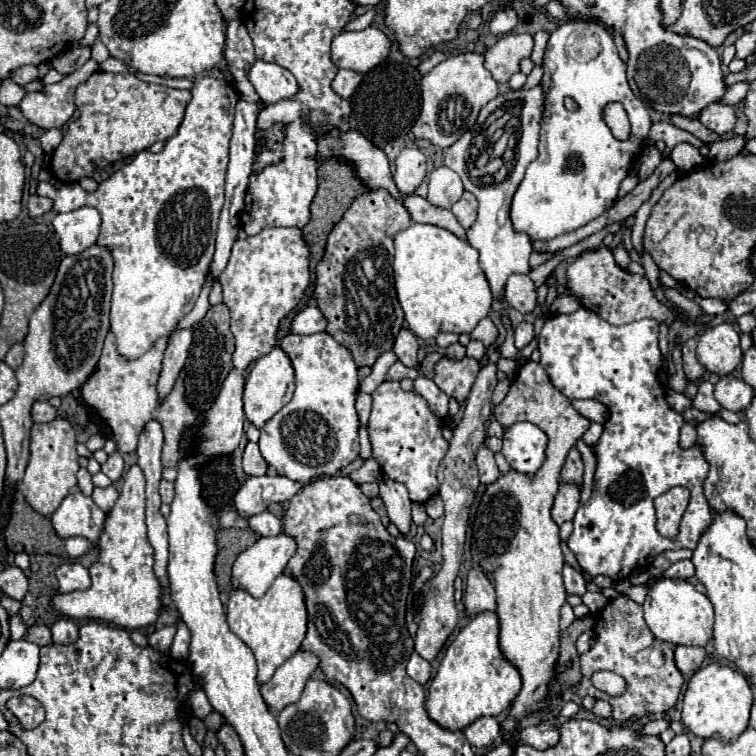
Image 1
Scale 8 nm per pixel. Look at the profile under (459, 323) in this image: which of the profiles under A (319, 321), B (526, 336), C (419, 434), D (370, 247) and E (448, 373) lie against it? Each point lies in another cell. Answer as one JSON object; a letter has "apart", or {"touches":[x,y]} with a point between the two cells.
{"A":"apart","B":"apart","C":"apart","D":{"touches":[393,274]},"E":"apart"}

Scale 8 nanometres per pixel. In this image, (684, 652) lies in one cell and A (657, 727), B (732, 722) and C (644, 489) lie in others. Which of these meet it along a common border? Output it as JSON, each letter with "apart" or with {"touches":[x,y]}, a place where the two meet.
{"A":"apart","B":{"touches":[695,670]},"C":"apart"}

